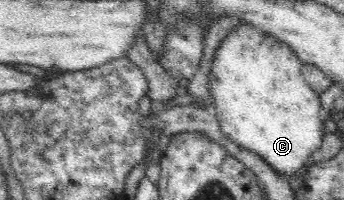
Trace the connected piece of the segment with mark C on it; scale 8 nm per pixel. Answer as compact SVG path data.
M238 24L231 29L231 32L218 44L218 49L215 51L211 70L209 71L209 90L211 92L211 100L214 105L213 112L218 120L218 126L220 126L221 135L228 141L238 145L241 149L246 149L255 155L264 159L266 165L274 171L275 173L280 173L283 177L287 177L290 180L295 174L302 173L304 171L304 176L307 175L308 168L305 164L311 160L318 159L318 153L322 143L325 140L325 134L323 128L323 122L320 118L321 103L319 100L319 94L314 91L307 84L307 81L302 75L302 62L294 55L294 52L290 50L290 46L286 46L284 42L276 40L276 38L268 35L262 34L262 32L252 28L252 26L244 26L244 24Z

